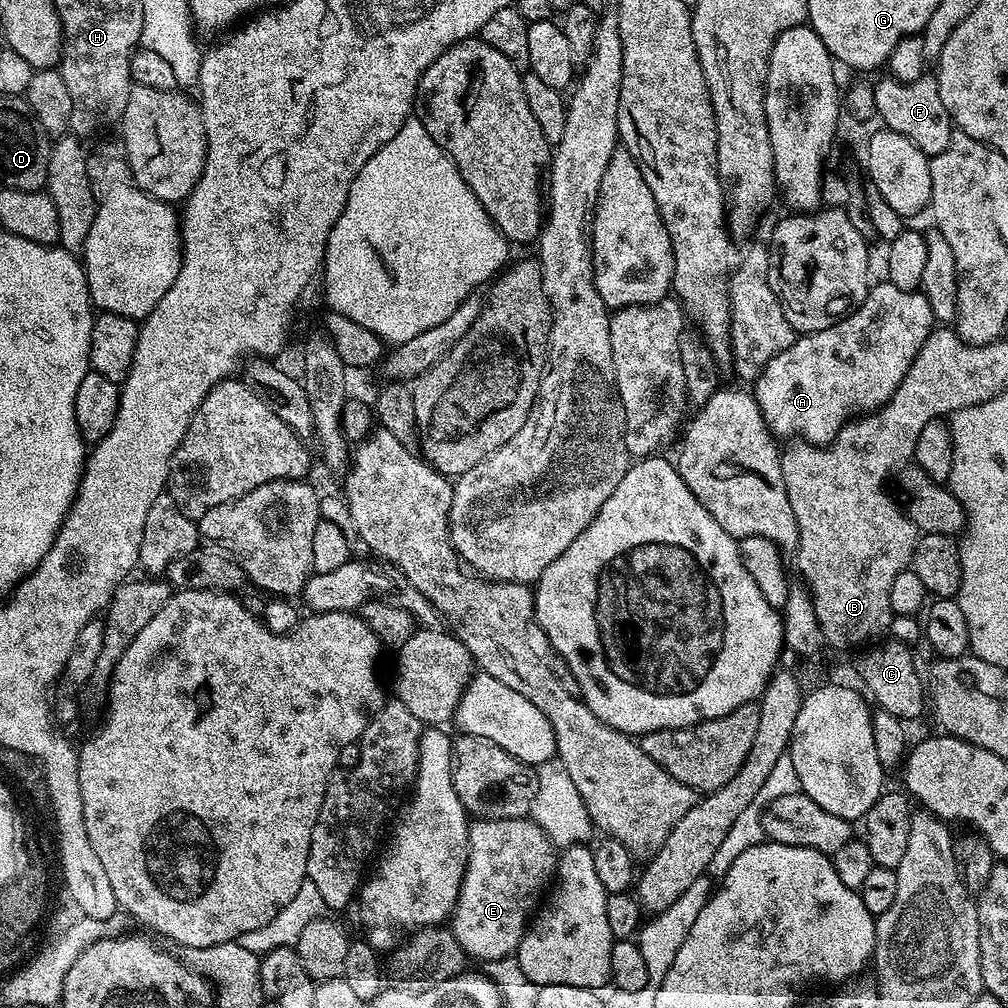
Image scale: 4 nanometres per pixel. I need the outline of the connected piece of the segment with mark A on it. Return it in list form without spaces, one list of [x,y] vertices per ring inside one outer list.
[[[881,282],[881,284],[873,283],[869,287],[862,306],[855,308],[849,316],[842,318],[834,326],[826,326],[826,330],[797,335],[796,340],[789,348],[782,350],[782,354],[770,358],[770,362],[766,362],[762,374],[754,382],[754,395],[762,412],[762,418],[768,424],[768,429],[777,438],[792,436],[788,438],[799,438],[805,444],[819,444],[821,446],[830,443],[844,429],[844,425],[857,414],[875,411],[881,405],[888,403],[888,400],[894,394],[894,390],[898,390],[898,386],[902,386],[902,378],[906,378],[906,370],[910,370],[910,366],[914,362],[918,350],[922,350],[926,338],[933,331],[934,321],[932,311],[930,310],[930,302],[926,302],[923,292],[919,290],[915,292],[898,290],[898,286],[887,282]]]

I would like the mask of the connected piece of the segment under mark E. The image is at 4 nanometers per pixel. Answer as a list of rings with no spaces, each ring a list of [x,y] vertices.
[[[531,818],[473,819],[469,823],[468,861],[464,867],[464,877],[456,906],[452,909],[450,917],[452,933],[454,938],[458,938],[465,957],[472,959],[473,956],[476,960],[487,962],[501,960],[515,953],[516,947],[520,945],[520,939],[524,936],[525,928],[529,927],[530,917],[537,911],[550,881],[556,875],[557,859],[557,849],[552,847],[546,833]]]

